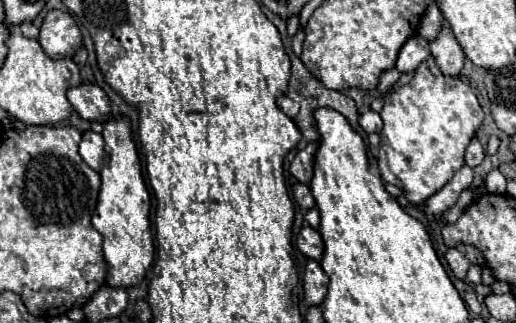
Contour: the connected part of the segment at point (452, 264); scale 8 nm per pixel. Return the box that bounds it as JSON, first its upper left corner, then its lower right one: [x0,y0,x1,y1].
[445,252,471,280]

